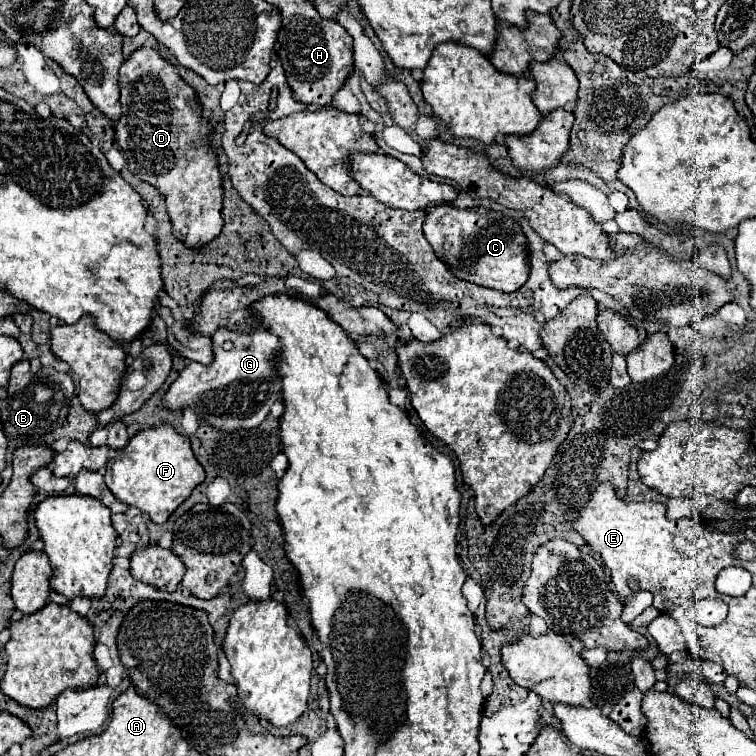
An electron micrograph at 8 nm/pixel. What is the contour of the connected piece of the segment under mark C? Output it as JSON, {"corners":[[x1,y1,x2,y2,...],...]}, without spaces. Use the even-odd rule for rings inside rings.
{"corners":[[449,204,435,206,423,224,425,238,449,270,467,282,501,292,519,290,529,276,529,250,521,226,495,210,459,210],[461,266,461,270,457,270]]}

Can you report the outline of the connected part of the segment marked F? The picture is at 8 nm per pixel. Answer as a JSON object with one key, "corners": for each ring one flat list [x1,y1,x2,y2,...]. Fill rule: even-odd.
{"corners":[[169,424,141,430,125,448,113,452,113,462,107,464,105,472,105,484,113,496,149,514,157,524,163,524,203,480,205,470,197,462,189,438]]}

